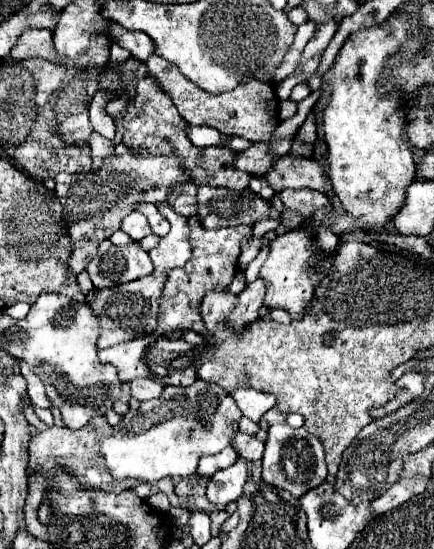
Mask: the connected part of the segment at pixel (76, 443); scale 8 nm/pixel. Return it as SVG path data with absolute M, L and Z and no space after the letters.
M104 416L92 418L80 430L70 430L66 426L50 426L46 430L42 430L38 436L34 436L30 440L30 464L28 464L28 472L38 472L40 470L44 474L44 478L48 480L52 476L54 466L60 464L66 470L70 470L70 474L74 474L80 480L82 486L94 488L94 490L106 490L106 492L122 492L126 488L134 488L134 486L142 484L142 482L136 482L136 478L116 480L116 478L112 478L112 474L108 474L108 470L104 466L104 458L96 450L98 440L104 438L104 434L108 434L108 430L112 430L112 426L106 422Z

